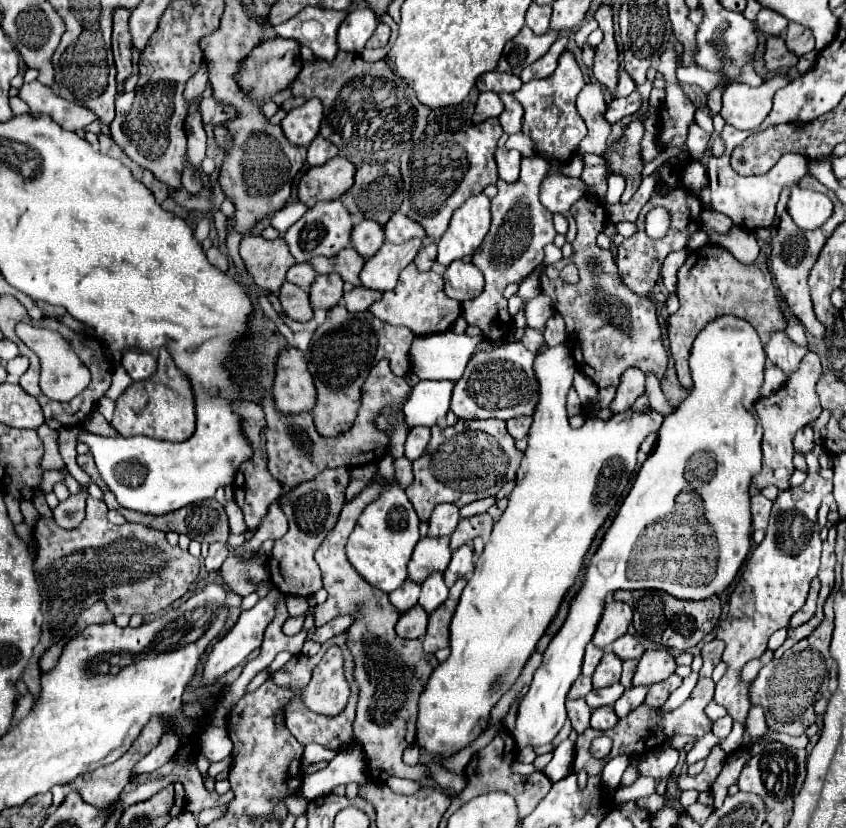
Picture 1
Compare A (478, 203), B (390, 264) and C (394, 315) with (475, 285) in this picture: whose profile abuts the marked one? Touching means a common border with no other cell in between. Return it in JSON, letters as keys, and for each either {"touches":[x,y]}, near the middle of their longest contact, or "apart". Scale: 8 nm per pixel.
{"A":{"touches":[458,259]},"B":"apart","C":{"touches":[446,294]}}

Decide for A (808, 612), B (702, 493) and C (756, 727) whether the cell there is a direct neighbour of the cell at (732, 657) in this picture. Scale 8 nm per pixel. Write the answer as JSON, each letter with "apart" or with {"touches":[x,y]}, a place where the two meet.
{"A":{"touches":[804,602]},"B":{"touches":[743,565]},"C":{"touches":[747,713]}}

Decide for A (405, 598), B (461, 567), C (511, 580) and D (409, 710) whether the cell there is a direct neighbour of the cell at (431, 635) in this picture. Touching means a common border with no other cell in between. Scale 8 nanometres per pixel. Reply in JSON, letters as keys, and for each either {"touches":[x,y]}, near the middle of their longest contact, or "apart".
{"A":"apart","B":{"touches":[457,579]},"C":{"touches":[454,612]},"D":{"touches":[424,648]}}

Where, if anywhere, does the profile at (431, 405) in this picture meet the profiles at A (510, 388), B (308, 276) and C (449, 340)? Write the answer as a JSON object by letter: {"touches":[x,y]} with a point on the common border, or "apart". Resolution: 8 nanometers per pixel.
{"A":{"touches":[451,395]},"B":"apart","C":{"touches":[437,379]}}

